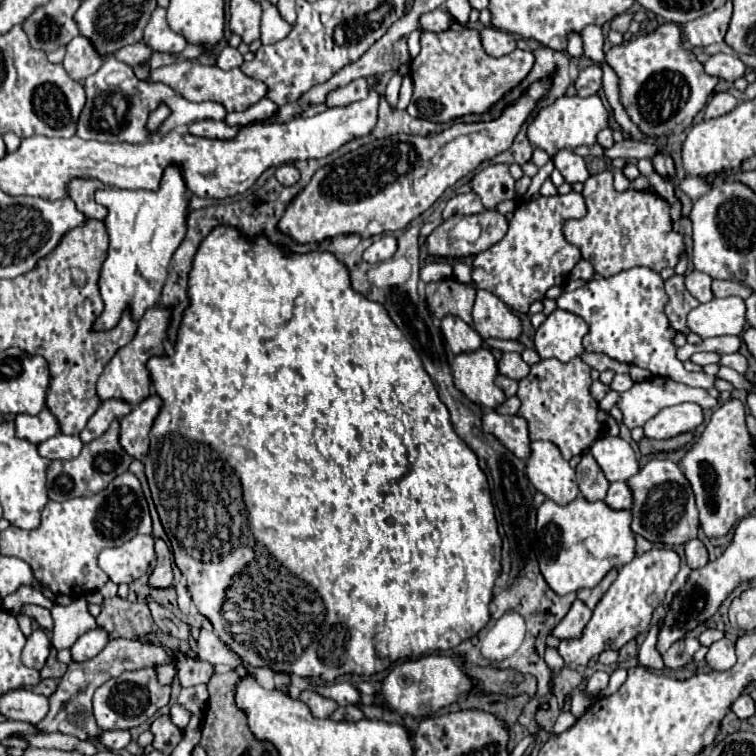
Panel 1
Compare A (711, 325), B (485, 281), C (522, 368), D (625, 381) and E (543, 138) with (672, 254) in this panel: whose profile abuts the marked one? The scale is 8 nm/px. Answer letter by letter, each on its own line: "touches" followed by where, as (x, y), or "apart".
A: apart
B: touches (575, 218)
C: apart
D: apart
E: apart

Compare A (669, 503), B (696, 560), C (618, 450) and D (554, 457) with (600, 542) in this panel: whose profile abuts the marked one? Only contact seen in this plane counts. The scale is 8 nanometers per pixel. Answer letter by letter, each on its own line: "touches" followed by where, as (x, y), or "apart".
A: touches (631, 522)
B: apart
C: apart
D: touches (561, 504)

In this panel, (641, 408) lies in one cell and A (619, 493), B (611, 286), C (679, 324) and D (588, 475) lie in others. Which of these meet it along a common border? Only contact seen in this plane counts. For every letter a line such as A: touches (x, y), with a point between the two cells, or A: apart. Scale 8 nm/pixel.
A: apart
B: touches (675, 380)
C: apart
D: apart

